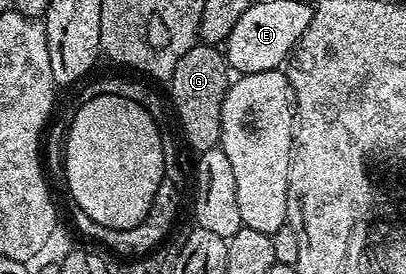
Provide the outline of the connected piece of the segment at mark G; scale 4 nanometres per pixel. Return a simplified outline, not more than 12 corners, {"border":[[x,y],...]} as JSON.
{"border":[[218,47],[179,56],[167,80],[193,152],[218,149],[231,67]]}

